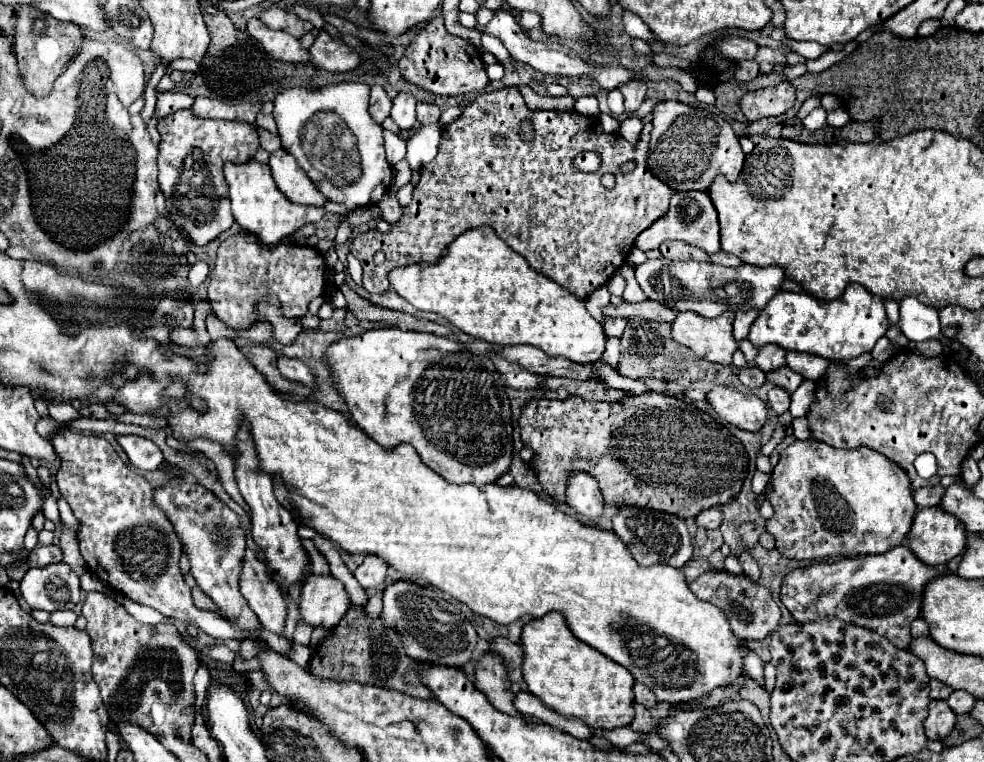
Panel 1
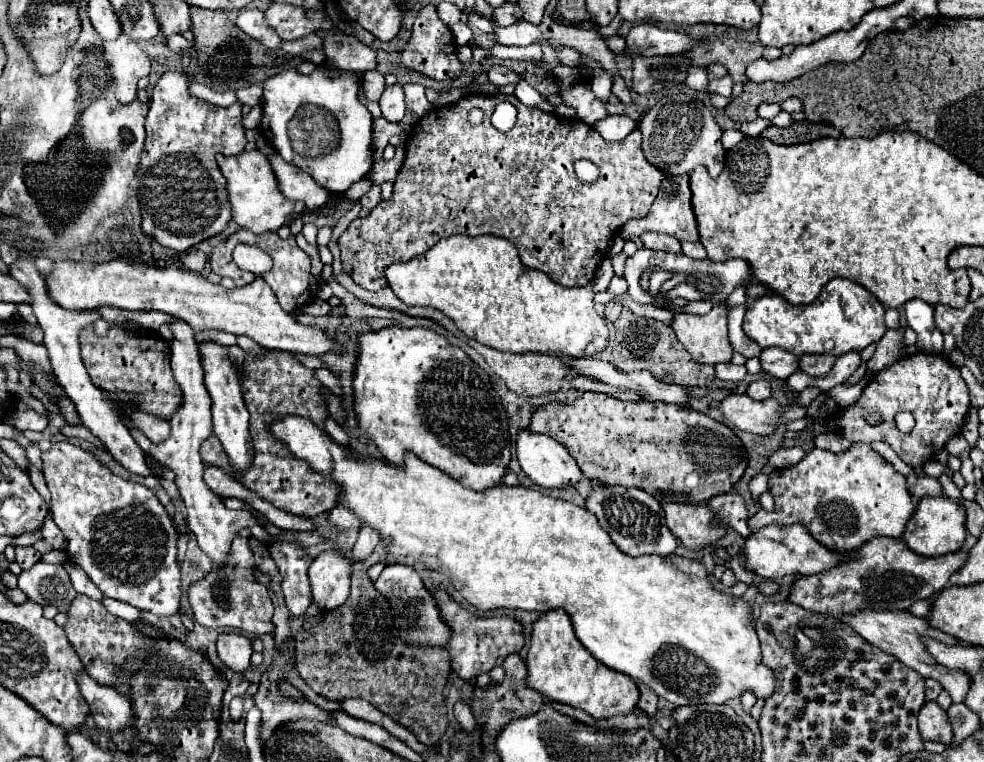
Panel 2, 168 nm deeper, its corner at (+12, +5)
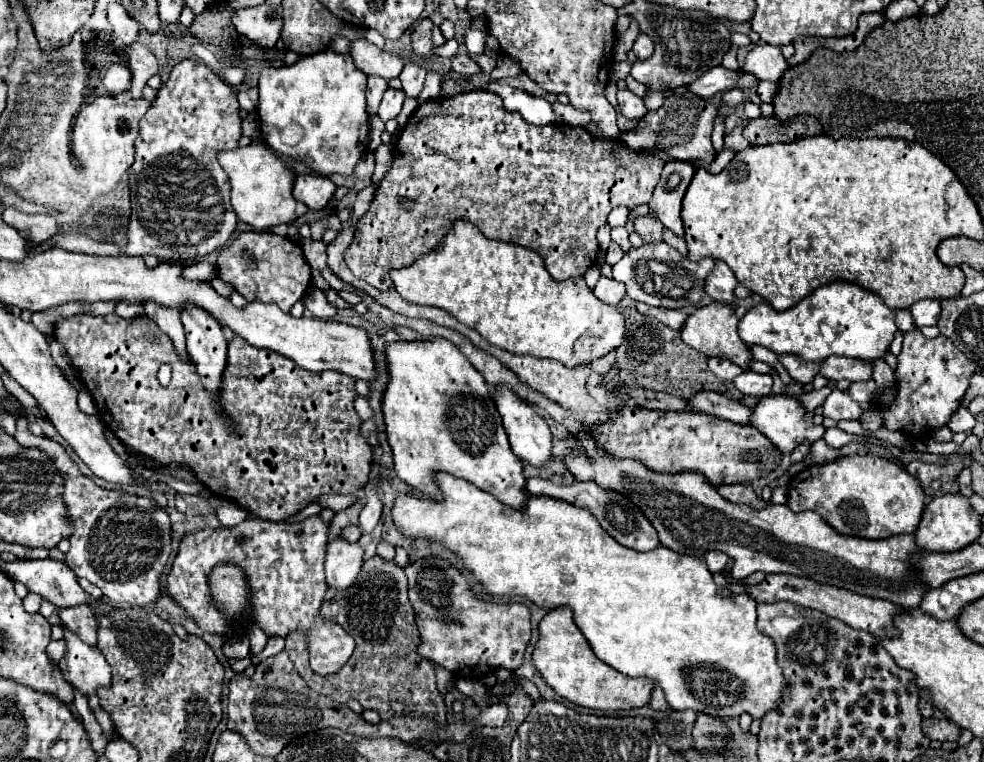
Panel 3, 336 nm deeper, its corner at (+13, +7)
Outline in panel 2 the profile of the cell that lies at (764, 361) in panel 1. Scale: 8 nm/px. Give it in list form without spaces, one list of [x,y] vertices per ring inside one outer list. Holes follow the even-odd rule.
[[[767,347],[761,353],[761,367],[763,371],[767,371],[769,375],[777,377],[777,379],[787,379],[791,377],[791,373],[799,371],[799,361],[795,355],[791,355],[789,351],[783,351],[779,347]]]

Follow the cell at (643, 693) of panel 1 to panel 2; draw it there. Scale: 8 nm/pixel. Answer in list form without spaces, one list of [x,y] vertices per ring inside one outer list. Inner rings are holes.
[[[637,683],[637,685],[639,685],[639,691],[641,691],[641,699],[639,699],[637,707],[639,707],[641,711],[645,711],[647,715],[655,715],[655,713],[657,713],[659,697],[657,697],[647,685],[643,685],[643,683]]]

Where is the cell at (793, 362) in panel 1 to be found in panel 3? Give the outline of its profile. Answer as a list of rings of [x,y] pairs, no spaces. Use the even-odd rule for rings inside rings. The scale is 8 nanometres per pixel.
[[[832,355],[820,363],[820,375],[830,381],[840,381],[840,379],[866,381],[866,379],[872,379],[872,365],[852,357]]]

